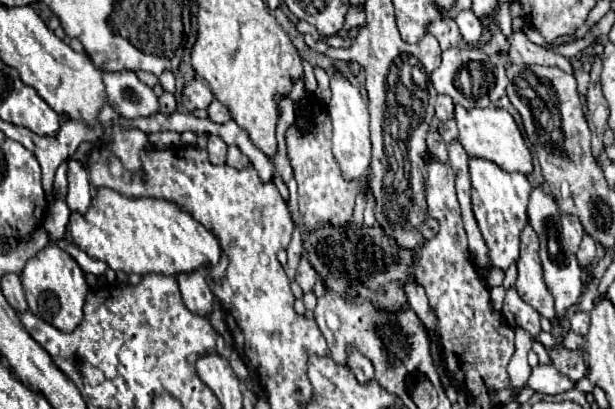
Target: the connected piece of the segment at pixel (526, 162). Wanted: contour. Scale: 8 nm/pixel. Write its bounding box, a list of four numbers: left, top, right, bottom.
[454,105,534,175]

